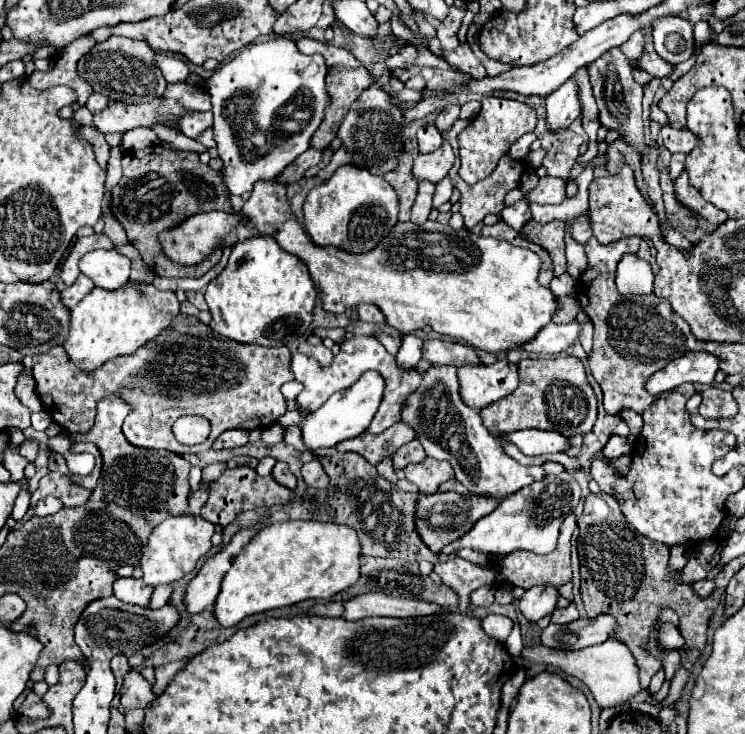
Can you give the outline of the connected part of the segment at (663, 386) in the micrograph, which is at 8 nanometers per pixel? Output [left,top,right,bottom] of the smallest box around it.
[647,352,719,394]

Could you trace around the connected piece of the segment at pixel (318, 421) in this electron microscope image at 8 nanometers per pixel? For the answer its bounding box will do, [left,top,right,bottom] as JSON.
[303,372,383,450]

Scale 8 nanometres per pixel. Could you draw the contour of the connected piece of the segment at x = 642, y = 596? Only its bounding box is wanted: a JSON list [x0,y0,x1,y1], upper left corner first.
[577,494,723,690]

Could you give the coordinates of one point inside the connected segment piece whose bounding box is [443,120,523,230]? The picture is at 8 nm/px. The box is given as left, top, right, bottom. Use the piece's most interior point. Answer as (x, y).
(486, 197)

